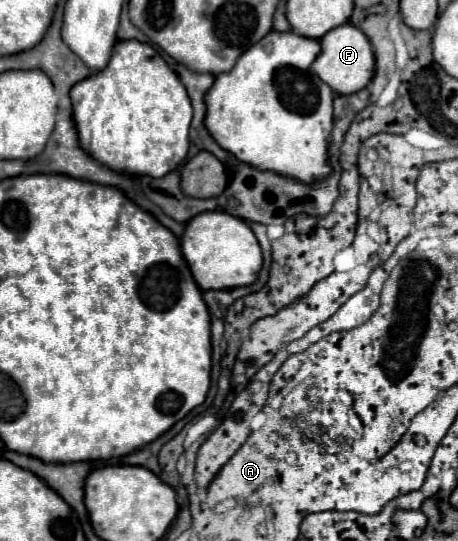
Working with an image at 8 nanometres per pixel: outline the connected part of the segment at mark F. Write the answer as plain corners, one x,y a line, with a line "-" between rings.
345,22
345,24
337,26
337,30
329,30
329,34
325,34
325,38
321,38
319,42
321,42
321,54
313,62
311,70
325,84
329,84
333,92
355,94
369,84
369,80
373,78
373,72
375,72
375,58
373,58
373,50
371,50
367,36
357,26

